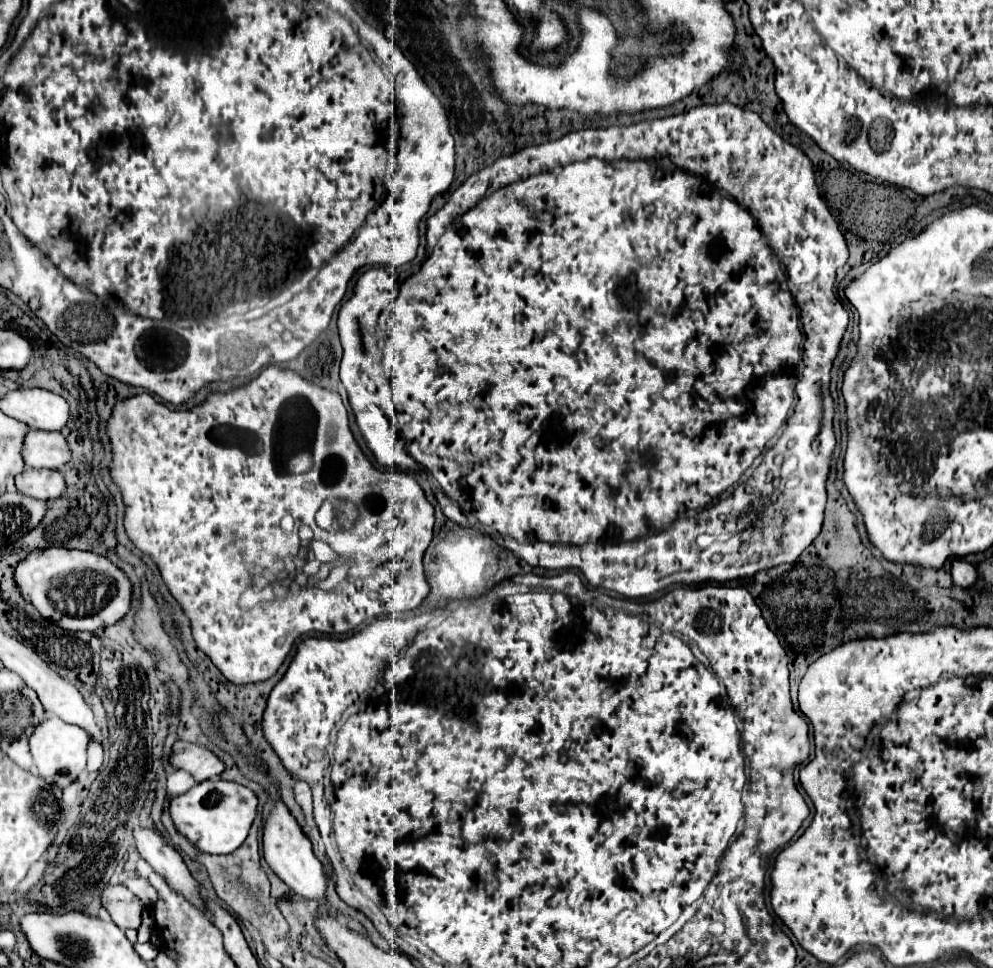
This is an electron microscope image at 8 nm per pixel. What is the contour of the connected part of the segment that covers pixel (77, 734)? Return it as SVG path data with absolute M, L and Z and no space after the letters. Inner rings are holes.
M45 719L39 723L33 733L29 735L29 749L33 763L39 769L39 775L45 779L53 779L61 787L69 785L71 781L77 779L77 775L85 769L87 765L87 733L71 723L65 723L61 719Z

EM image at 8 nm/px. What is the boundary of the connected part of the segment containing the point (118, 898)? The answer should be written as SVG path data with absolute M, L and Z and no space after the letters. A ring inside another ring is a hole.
M109 885L101 893L101 903L105 903L103 907L109 911L113 923L117 927L121 927L121 929L139 929L141 913L143 913L145 905L127 887Z

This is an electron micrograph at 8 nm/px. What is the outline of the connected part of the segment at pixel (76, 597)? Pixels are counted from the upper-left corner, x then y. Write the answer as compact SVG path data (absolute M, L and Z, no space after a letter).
M65 547L35 549L17 563L13 581L23 599L27 599L41 617L55 621L65 631L95 631L113 625L129 611L131 583L127 575L109 559L89 551Z

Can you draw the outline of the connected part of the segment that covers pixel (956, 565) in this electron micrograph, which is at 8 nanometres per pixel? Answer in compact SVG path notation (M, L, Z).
M963 559L953 561L951 575L953 575L953 583L957 587L963 587L963 589L973 587L975 581L977 581L977 569L975 569L975 565L971 565L971 563L963 561Z

